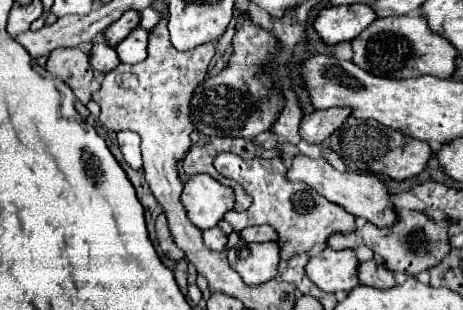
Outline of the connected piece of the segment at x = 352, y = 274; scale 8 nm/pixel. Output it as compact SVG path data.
M326 247L318 255L310 257L304 271L308 279L326 293L350 291L358 285L358 259L352 249L336 251Z

